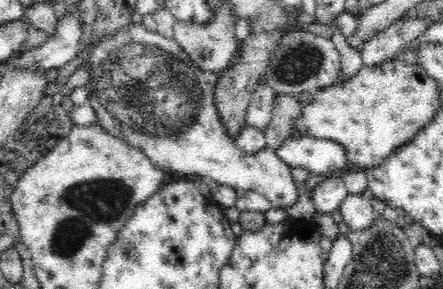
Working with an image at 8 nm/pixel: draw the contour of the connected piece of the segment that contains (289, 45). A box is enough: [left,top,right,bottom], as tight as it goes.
[266,30,341,98]

